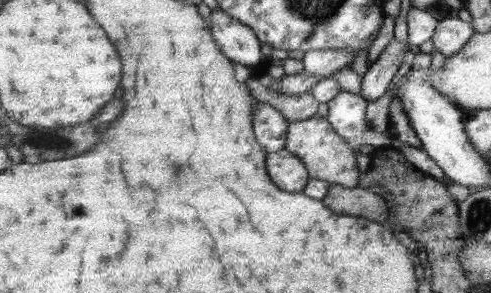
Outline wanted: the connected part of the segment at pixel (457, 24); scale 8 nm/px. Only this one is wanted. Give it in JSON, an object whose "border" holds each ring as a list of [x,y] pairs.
{"border":[[[445,16],[439,19],[436,33],[431,40],[434,49],[449,58],[461,51],[474,32],[472,24],[463,21],[459,16]]]}

